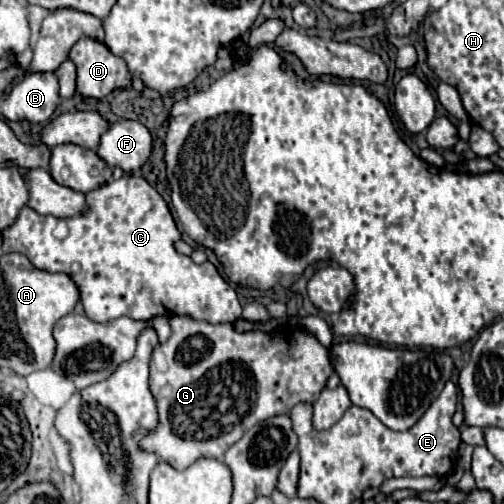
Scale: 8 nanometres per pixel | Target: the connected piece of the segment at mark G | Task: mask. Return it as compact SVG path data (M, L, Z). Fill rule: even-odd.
M178 314L170 316L170 326L172 326L172 334L170 334L168 342L158 344L158 346L152 350L152 358L150 358L150 390L152 390L152 394L154 394L156 402L162 404L162 416L160 416L158 428L156 428L154 432L146 434L140 446L142 446L144 450L148 450L148 452L158 452L158 458L160 458L160 460L166 460L172 468L178 468L178 470L188 468L194 460L198 460L198 456L214 456L214 458L222 460L224 452L226 452L232 444L236 444L236 442L242 438L242 434L244 434L250 426L254 426L254 424L258 424L258 422L264 422L264 420L268 420L268 418L272 418L272 416L278 416L278 414L288 414L298 402L314 402L314 400L320 396L322 388L326 386L330 374L334 372L332 362L330 362L330 350L328 350L326 346L322 346L322 344L316 340L314 334L310 334L308 330L298 328L298 326L296 326L296 328L294 328L294 326L286 326L286 328L274 330L272 334L268 334L268 332L238 332L238 330L234 328L234 324L198 322L198 320L190 318L190 316L178 316ZM208 374L214 374L214 380L212 380L212 382L206 382ZM292 374L294 374L294 398L292 398L292 392L290 392L290 390L292 390L292 388L290 388Z

